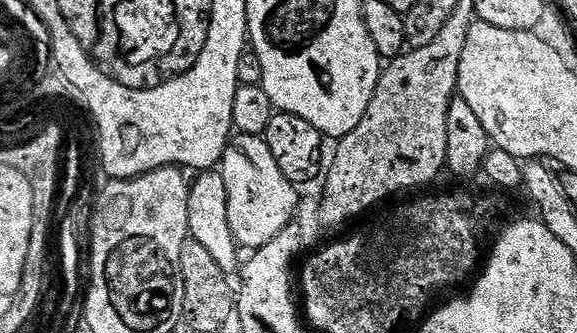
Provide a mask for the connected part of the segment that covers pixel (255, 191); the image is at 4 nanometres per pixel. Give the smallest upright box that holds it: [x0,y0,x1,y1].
[221,138,298,250]

